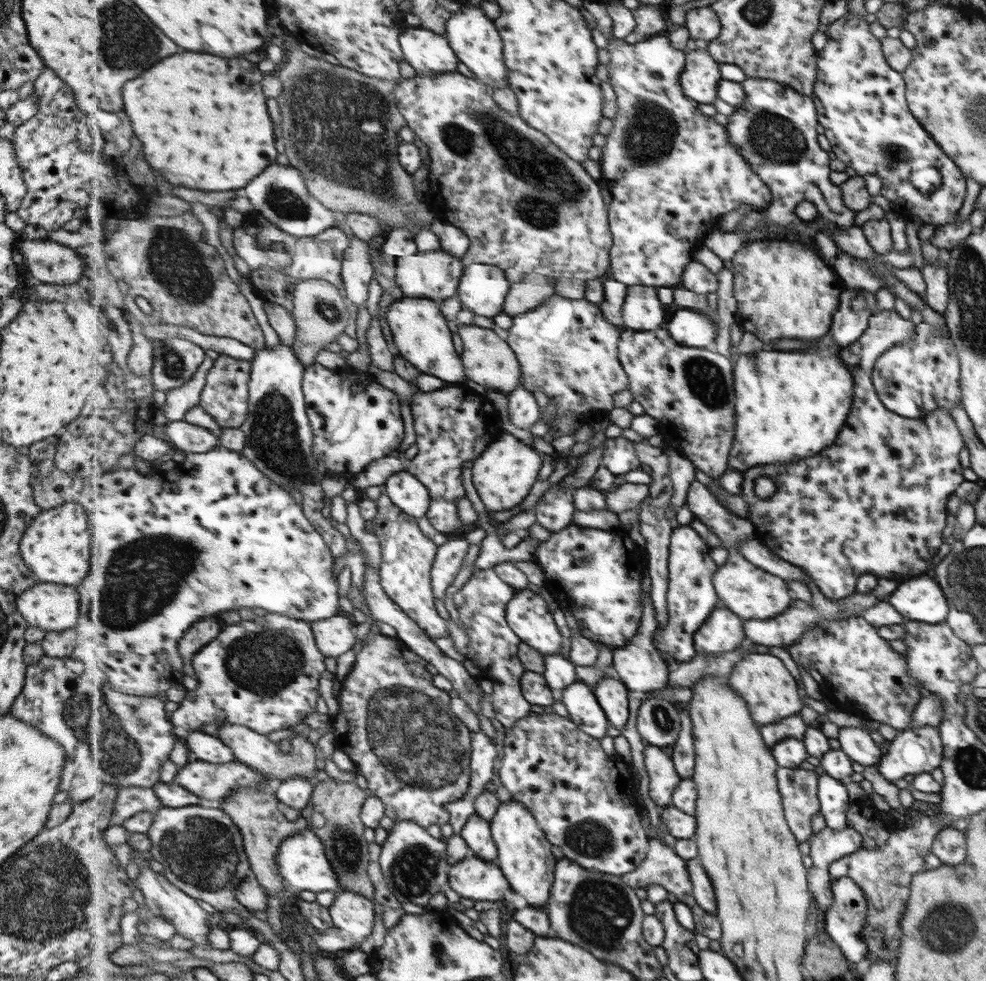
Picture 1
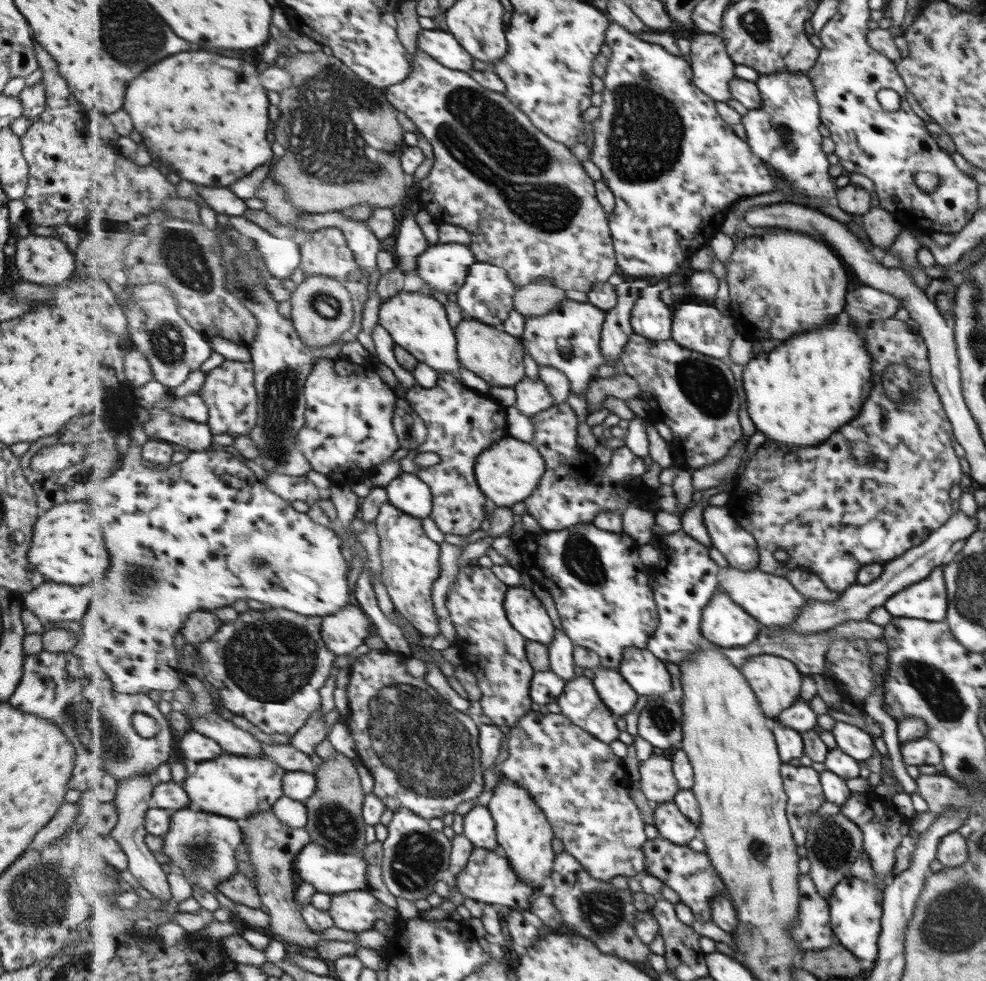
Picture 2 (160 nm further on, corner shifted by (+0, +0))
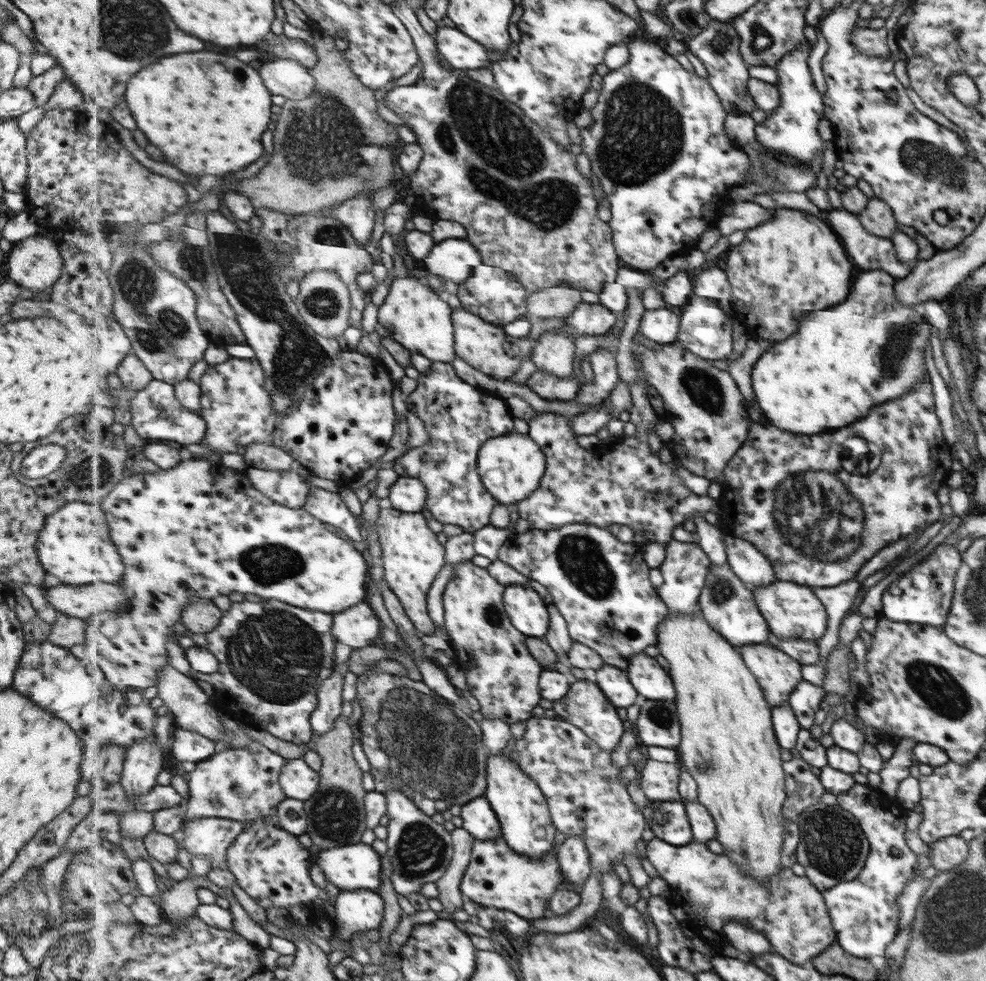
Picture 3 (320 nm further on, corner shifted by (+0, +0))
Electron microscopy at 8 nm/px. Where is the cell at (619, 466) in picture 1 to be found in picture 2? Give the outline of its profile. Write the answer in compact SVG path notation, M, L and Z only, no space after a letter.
M567 402L553 405L547 410L534 414L531 418L535 425L534 446L542 453L546 460L546 474L543 475L539 484L539 492L531 496L531 500L524 500L527 513L534 517L542 530L560 531L574 527L579 523L594 523L598 514L606 510L622 510L624 513L627 506L635 505L643 509L653 498L658 497L656 490L649 489L643 485L643 476L647 474L648 466L642 456L637 456L626 445L612 451L611 461L605 468L600 468L597 458L592 454L584 452L577 444L577 414Z

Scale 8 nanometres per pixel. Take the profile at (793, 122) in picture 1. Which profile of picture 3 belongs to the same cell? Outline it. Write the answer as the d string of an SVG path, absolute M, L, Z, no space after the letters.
M801 43L794 51L786 52L774 66L778 79L776 89L780 94L780 103L777 108L769 111L761 123L755 125L755 138L757 144L773 152L781 152L797 162L795 165L809 164L817 152L821 150L821 138L817 136L817 120L824 116L824 104L813 86L813 80L807 70L807 54L809 43Z

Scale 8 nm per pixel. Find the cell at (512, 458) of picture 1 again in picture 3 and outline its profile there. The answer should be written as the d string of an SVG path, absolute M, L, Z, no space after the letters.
M514 431L489 439L479 452L479 474L489 492L501 504L517 504L533 495L535 490L541 486L542 478L546 475L546 468L546 454L529 433Z

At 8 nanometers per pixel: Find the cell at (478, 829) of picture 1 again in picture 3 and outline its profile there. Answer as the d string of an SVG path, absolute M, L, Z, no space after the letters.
M486 795L461 807L465 830L468 830L476 839L498 839L502 836L502 824L496 810L491 806Z

